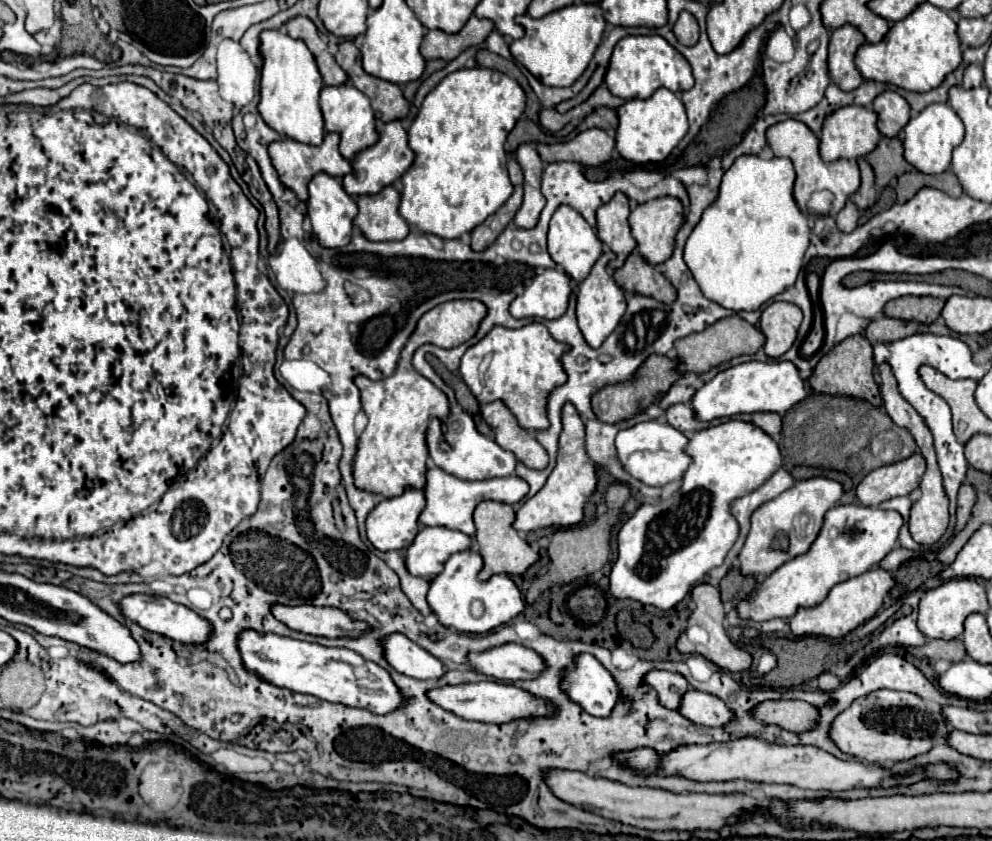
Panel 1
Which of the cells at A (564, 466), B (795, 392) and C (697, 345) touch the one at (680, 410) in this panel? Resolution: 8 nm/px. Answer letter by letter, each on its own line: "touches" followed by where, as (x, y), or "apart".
A: apart
B: touches (695, 412)
C: apart

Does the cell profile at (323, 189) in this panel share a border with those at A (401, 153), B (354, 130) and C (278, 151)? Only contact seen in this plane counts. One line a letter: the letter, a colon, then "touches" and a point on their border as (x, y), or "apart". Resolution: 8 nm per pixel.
A: touches (345, 190)
B: apart
C: touches (313, 176)

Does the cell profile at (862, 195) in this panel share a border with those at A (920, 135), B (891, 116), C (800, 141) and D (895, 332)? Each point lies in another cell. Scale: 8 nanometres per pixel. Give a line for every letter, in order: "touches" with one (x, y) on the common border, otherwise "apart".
A: apart
B: apart
C: touches (860, 178)
D: apart

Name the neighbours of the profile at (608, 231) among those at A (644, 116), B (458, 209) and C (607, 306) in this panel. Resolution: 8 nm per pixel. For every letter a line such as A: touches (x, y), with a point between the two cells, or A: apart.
A: apart
B: apart
C: touches (610, 250)

